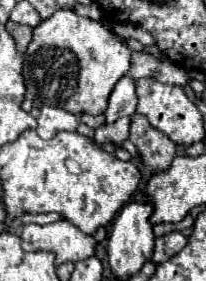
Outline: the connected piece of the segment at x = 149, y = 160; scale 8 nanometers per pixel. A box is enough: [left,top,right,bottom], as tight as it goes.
[129,113,177,173]

